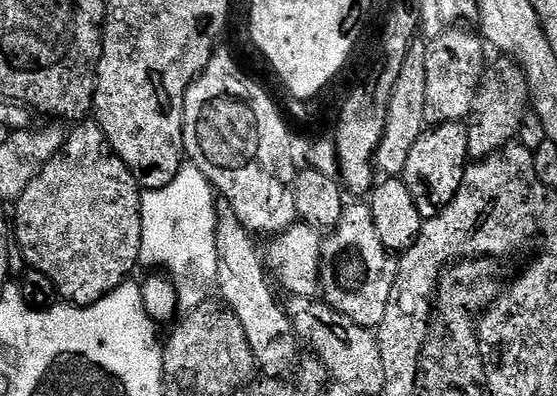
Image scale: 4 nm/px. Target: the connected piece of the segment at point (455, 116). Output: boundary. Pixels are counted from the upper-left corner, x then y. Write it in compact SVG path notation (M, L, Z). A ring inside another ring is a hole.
M465 27L446 28L425 46L427 55L426 126L432 127L452 121L464 122L469 112L473 110L475 95L479 91L481 76L484 75L487 64L486 46L476 32L468 33L461 28Z

